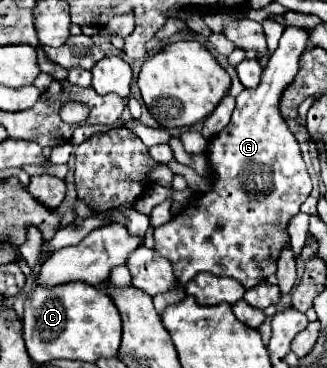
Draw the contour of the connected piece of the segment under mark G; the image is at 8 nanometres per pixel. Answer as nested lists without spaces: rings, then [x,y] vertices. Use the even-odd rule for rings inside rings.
[[[287,26],[281,40],[279,40],[279,46],[277,50],[271,54],[269,58],[269,64],[267,68],[263,70],[263,76],[261,76],[261,84],[255,88],[255,90],[243,90],[235,100],[235,110],[233,110],[233,116],[231,116],[231,122],[217,134],[213,136],[213,140],[209,142],[209,148],[207,148],[207,154],[209,154],[209,160],[211,160],[211,176],[215,180],[213,182],[213,188],[209,192],[205,192],[203,196],[197,196],[193,202],[191,202],[191,208],[195,212],[183,212],[183,218],[185,220],[169,220],[167,224],[155,228],[155,250],[173,262],[173,268],[175,268],[175,276],[181,284],[187,284],[189,280],[193,280],[193,276],[201,274],[201,272],[209,272],[209,274],[215,274],[215,276],[227,276],[227,278],[235,278],[239,280],[245,288],[251,288],[251,286],[257,286],[261,284],[269,274],[275,274],[275,262],[279,258],[279,252],[281,248],[289,242],[289,234],[287,234],[287,222],[291,216],[295,216],[299,212],[299,206],[305,202],[305,198],[311,194],[311,178],[307,174],[307,168],[305,168],[305,162],[301,158],[301,150],[299,150],[299,142],[295,140],[295,136],[289,132],[287,128],[287,122],[283,120],[283,116],[279,114],[279,98],[283,94],[283,90],[293,82],[295,74],[297,74],[297,62],[299,62],[299,56],[301,52],[307,48],[307,42],[309,42],[309,36],[305,36],[305,28],[299,28],[299,26]]]

